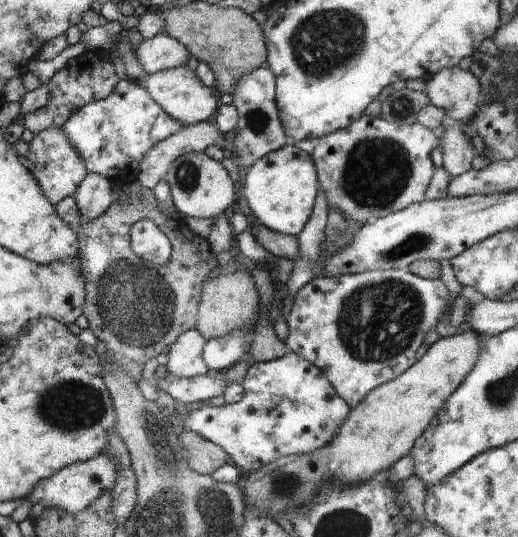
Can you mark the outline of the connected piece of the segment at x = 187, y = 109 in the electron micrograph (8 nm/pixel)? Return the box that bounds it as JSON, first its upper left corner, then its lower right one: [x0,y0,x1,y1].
[143,65,220,125]

